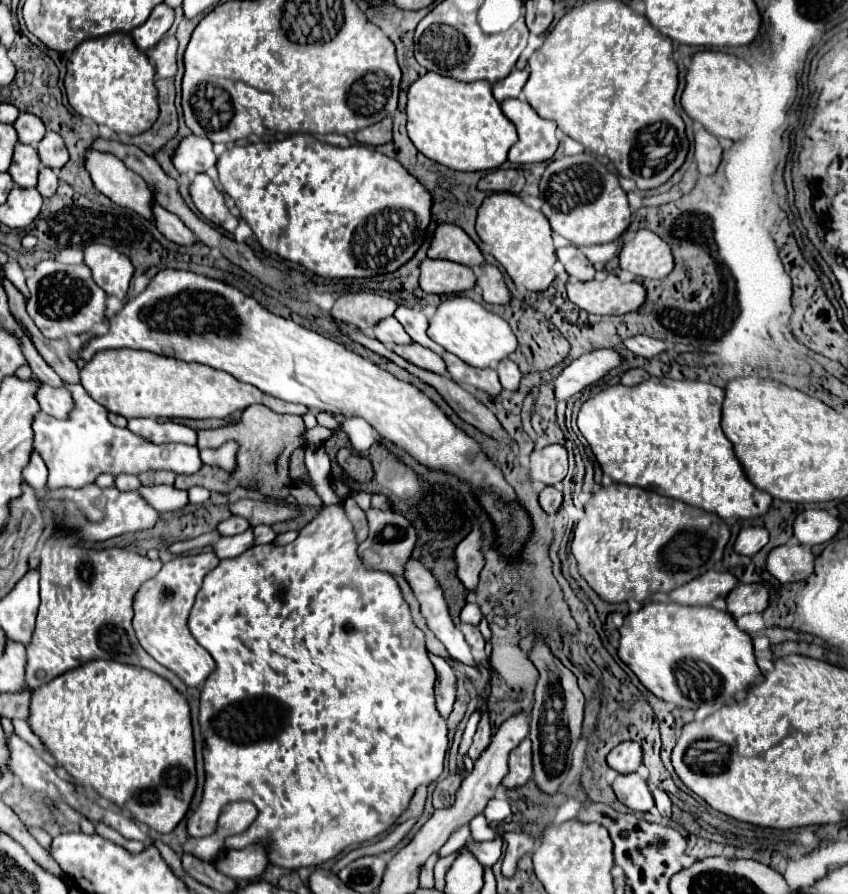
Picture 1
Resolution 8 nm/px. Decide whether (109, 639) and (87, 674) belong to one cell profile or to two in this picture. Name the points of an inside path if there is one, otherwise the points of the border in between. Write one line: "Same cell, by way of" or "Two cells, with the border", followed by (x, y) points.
Two cells, with the border (35, 689), (46, 685), (46, 683), (55, 679), (58, 675), (75, 669), (76, 665), (86, 664), (98, 659), (133, 665), (153, 673)

